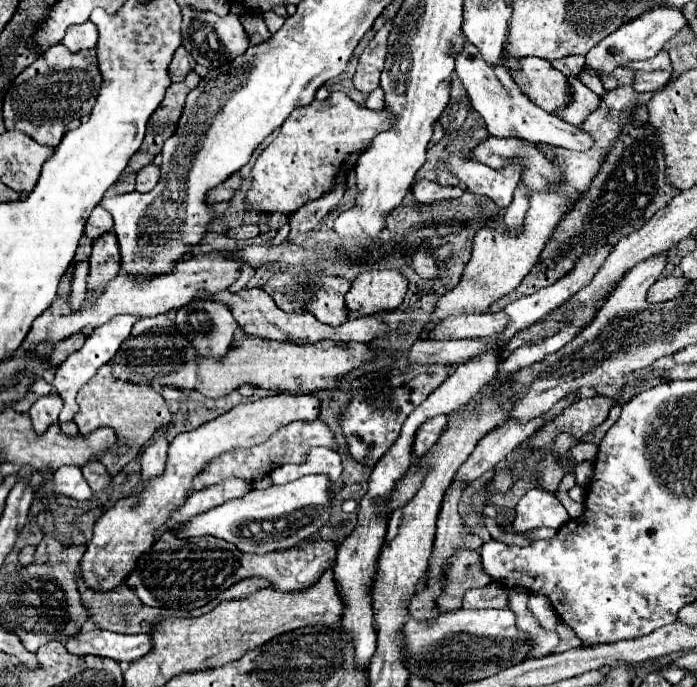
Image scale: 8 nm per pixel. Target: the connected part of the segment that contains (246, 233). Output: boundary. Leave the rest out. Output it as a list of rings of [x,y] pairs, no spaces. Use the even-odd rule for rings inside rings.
[[[238,226],[238,228],[232,228],[228,232],[228,236],[234,238],[234,240],[248,240],[248,238],[258,236],[258,234],[260,234],[258,226]]]

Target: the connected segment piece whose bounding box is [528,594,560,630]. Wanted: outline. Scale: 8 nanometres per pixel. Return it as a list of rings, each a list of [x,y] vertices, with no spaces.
[[[532,594],[528,600],[528,608],[532,608],[532,616],[536,616],[536,620],[540,620],[540,624],[544,624],[544,628],[556,630],[556,624],[560,622],[560,618],[556,616],[556,612],[552,612],[552,604],[550,604],[548,596]]]

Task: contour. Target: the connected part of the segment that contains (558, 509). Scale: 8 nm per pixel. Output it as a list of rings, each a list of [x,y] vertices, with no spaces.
[[[528,490],[520,502],[516,504],[516,518],[512,522],[512,532],[522,534],[526,530],[534,530],[540,526],[560,528],[568,522],[566,508],[558,502],[554,494],[544,490]]]

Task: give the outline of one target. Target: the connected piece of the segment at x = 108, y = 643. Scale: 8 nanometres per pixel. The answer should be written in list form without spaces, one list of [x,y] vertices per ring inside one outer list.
[[[104,630],[80,632],[66,642],[66,650],[76,656],[102,656],[116,662],[134,662],[152,648],[150,634],[116,634]]]

